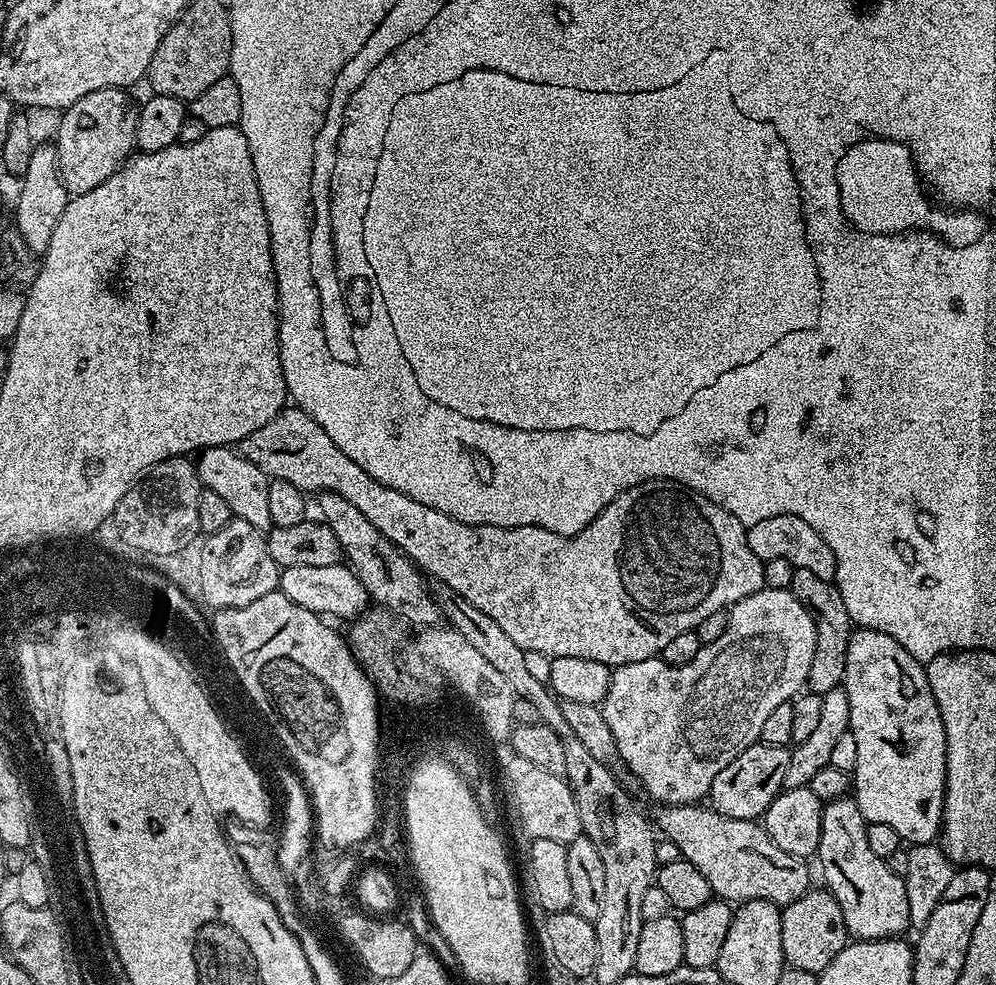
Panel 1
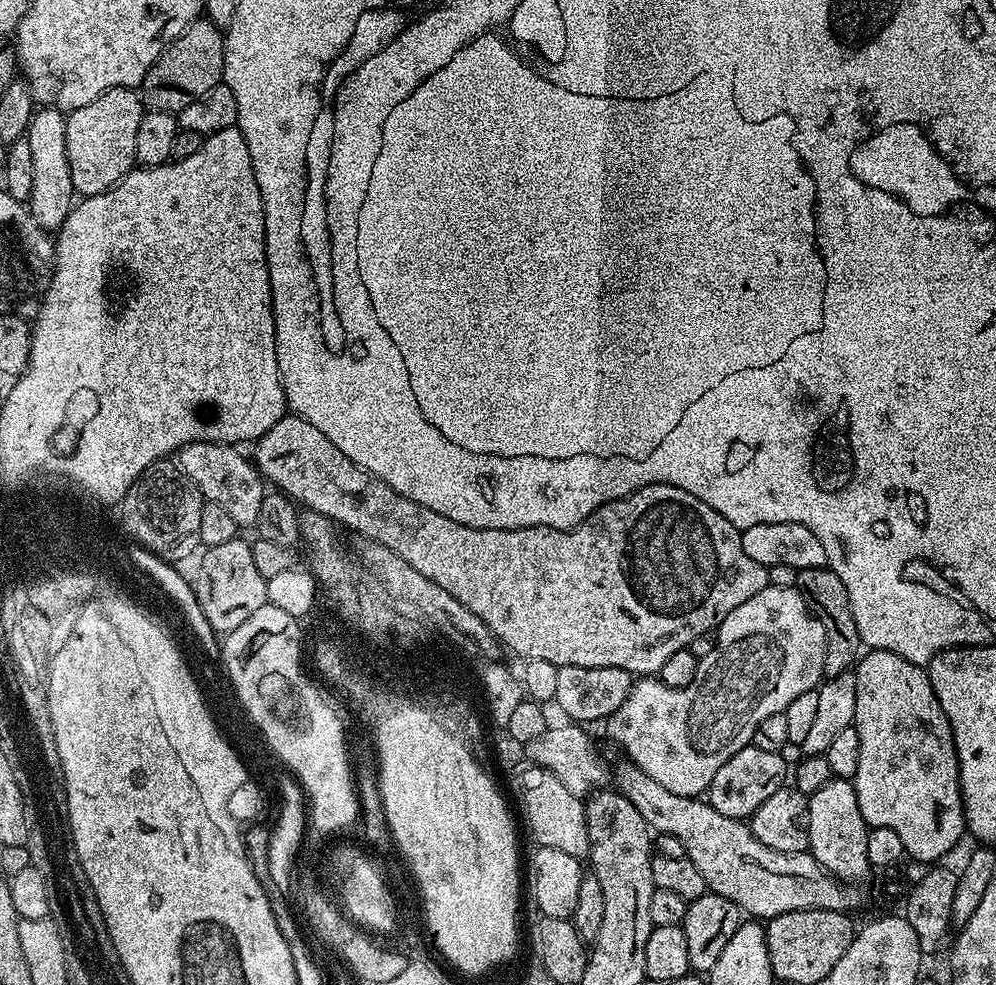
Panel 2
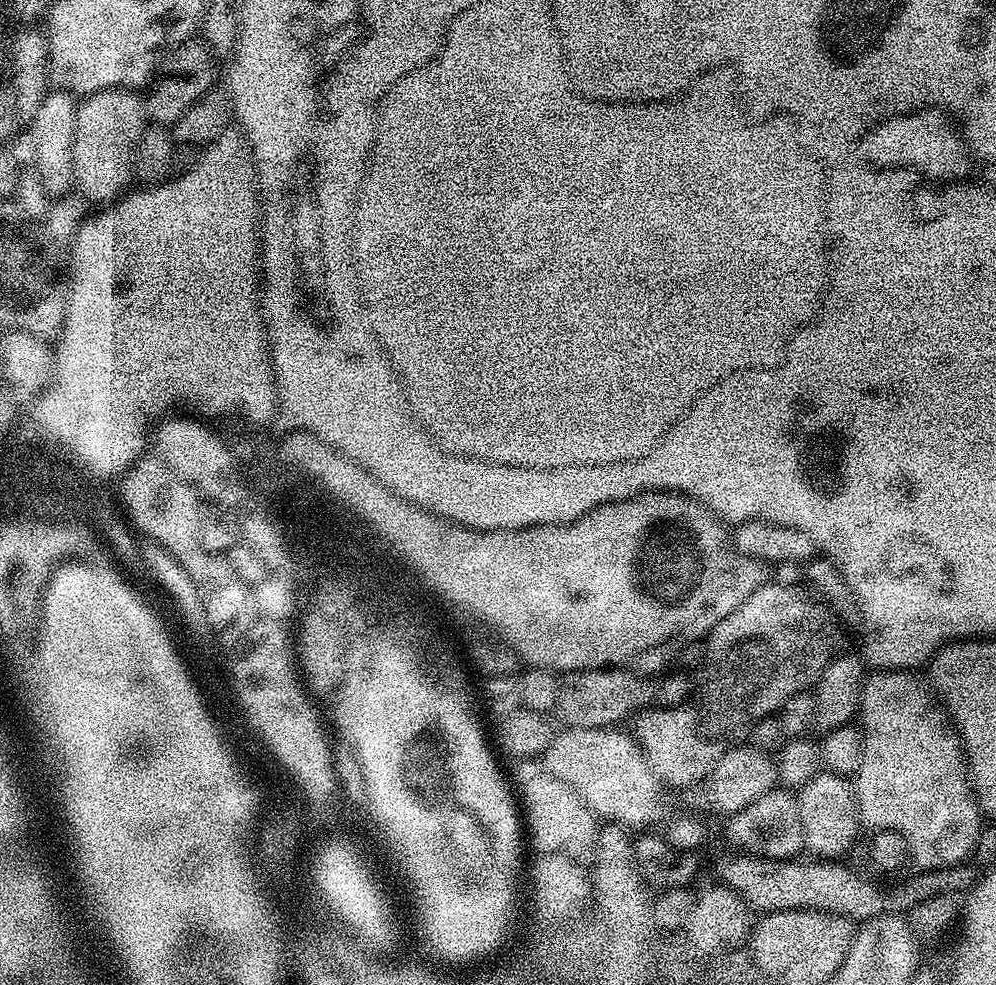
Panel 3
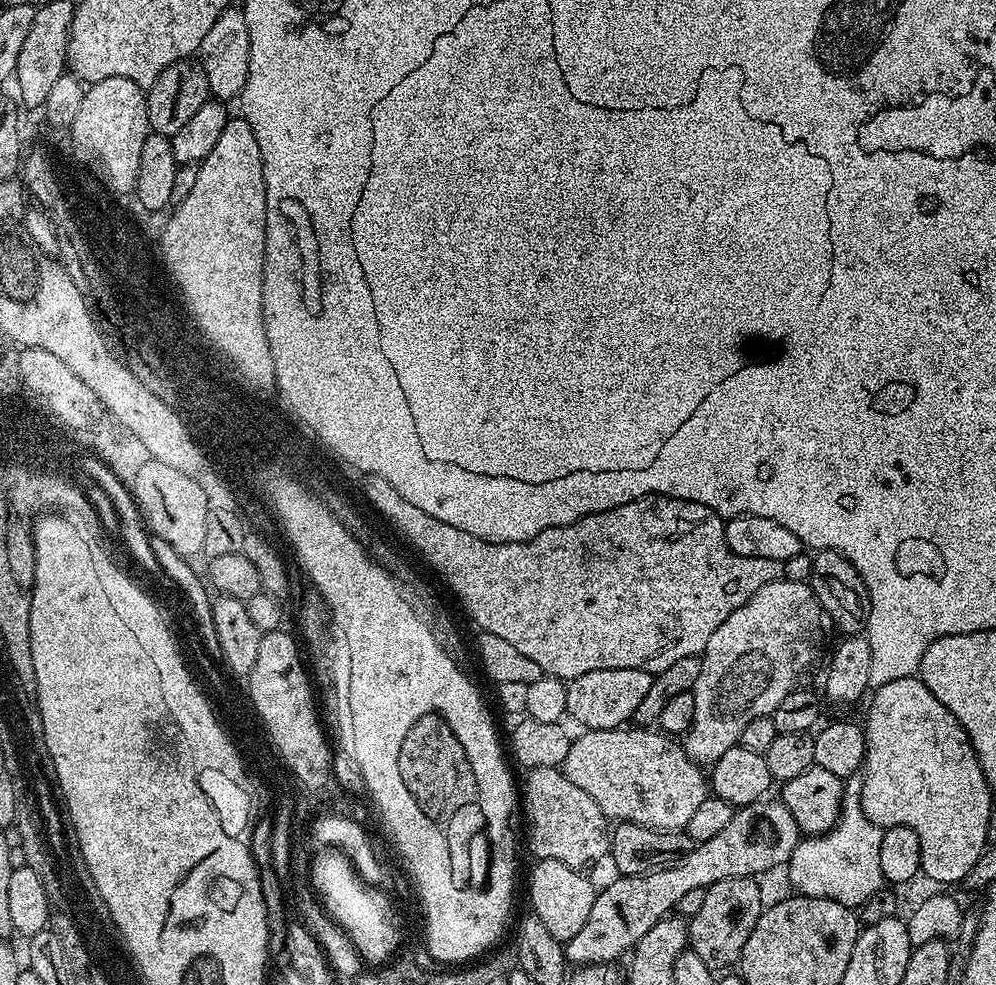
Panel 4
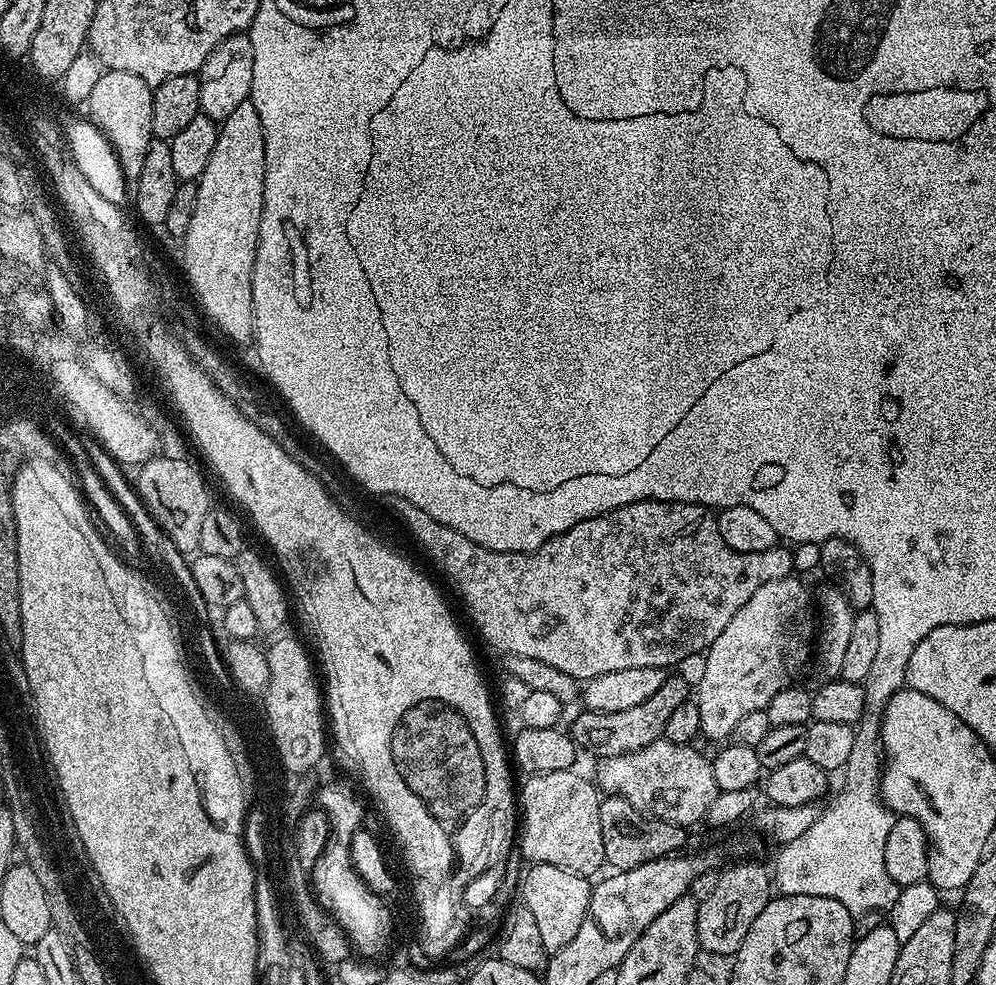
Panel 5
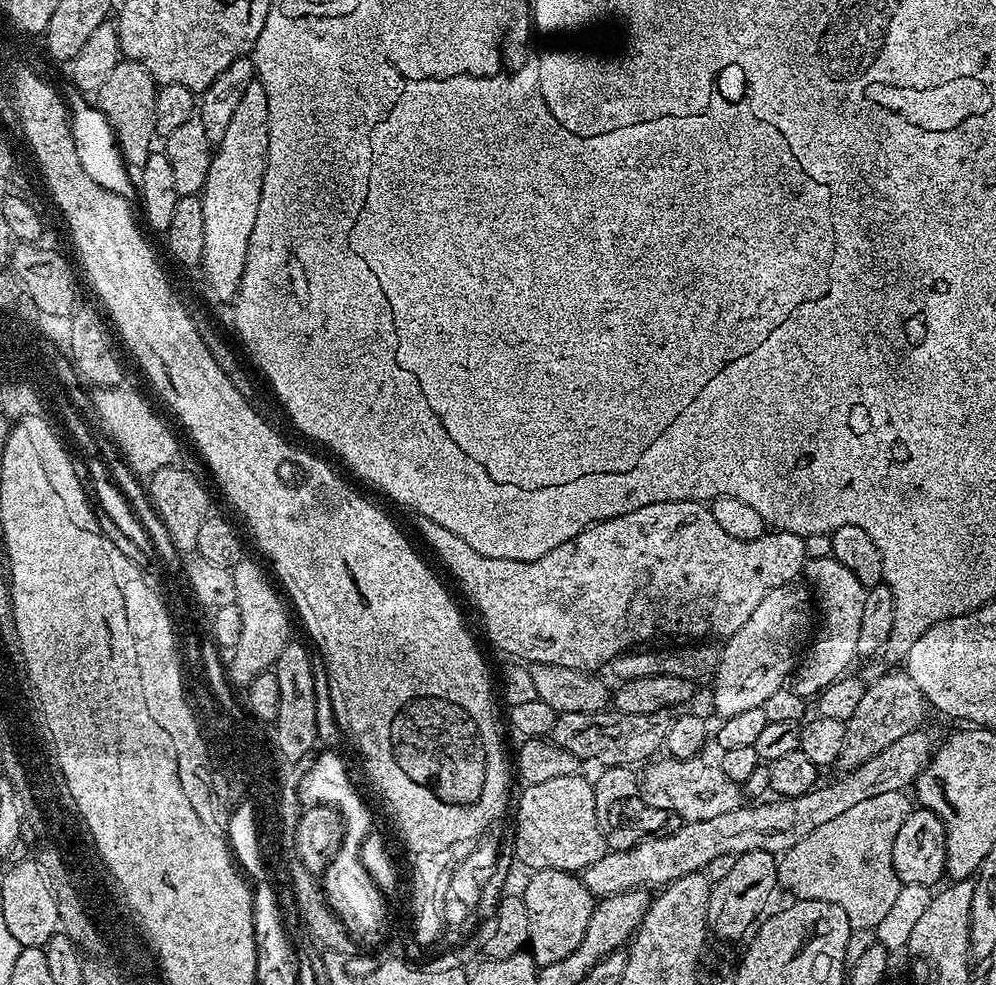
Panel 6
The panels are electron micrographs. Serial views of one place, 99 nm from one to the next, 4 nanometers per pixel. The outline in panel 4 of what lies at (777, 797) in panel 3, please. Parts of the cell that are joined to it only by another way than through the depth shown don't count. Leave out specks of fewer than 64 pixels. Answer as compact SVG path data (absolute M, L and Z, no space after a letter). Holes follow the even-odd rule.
M765 798L737 807L730 822L714 838L697 843L688 856L650 872L620 876L613 884L601 887L590 909L590 918L586 918L582 930L564 944L565 961L572 966L611 965L611 960L618 959L623 952L624 955L631 953L650 926L677 909L680 899L689 890L707 889L714 882L735 876L756 878L759 872L768 872L779 864L780 867L787 865L801 839L798 822L794 822L794 814L786 810L783 800Z

